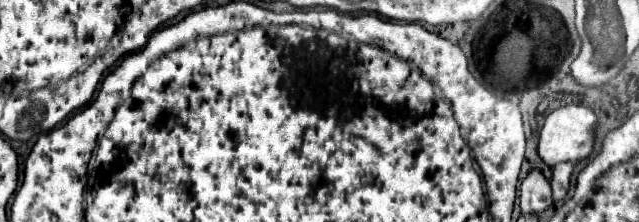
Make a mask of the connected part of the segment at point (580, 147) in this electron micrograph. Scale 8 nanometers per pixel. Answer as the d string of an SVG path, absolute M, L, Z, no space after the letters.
M569 104L563 108L557 108L551 112L545 120L545 126L541 128L539 136L539 156L549 164L555 166L559 162L575 162L585 160L595 146L595 128L597 128L597 116L591 108L581 104Z

